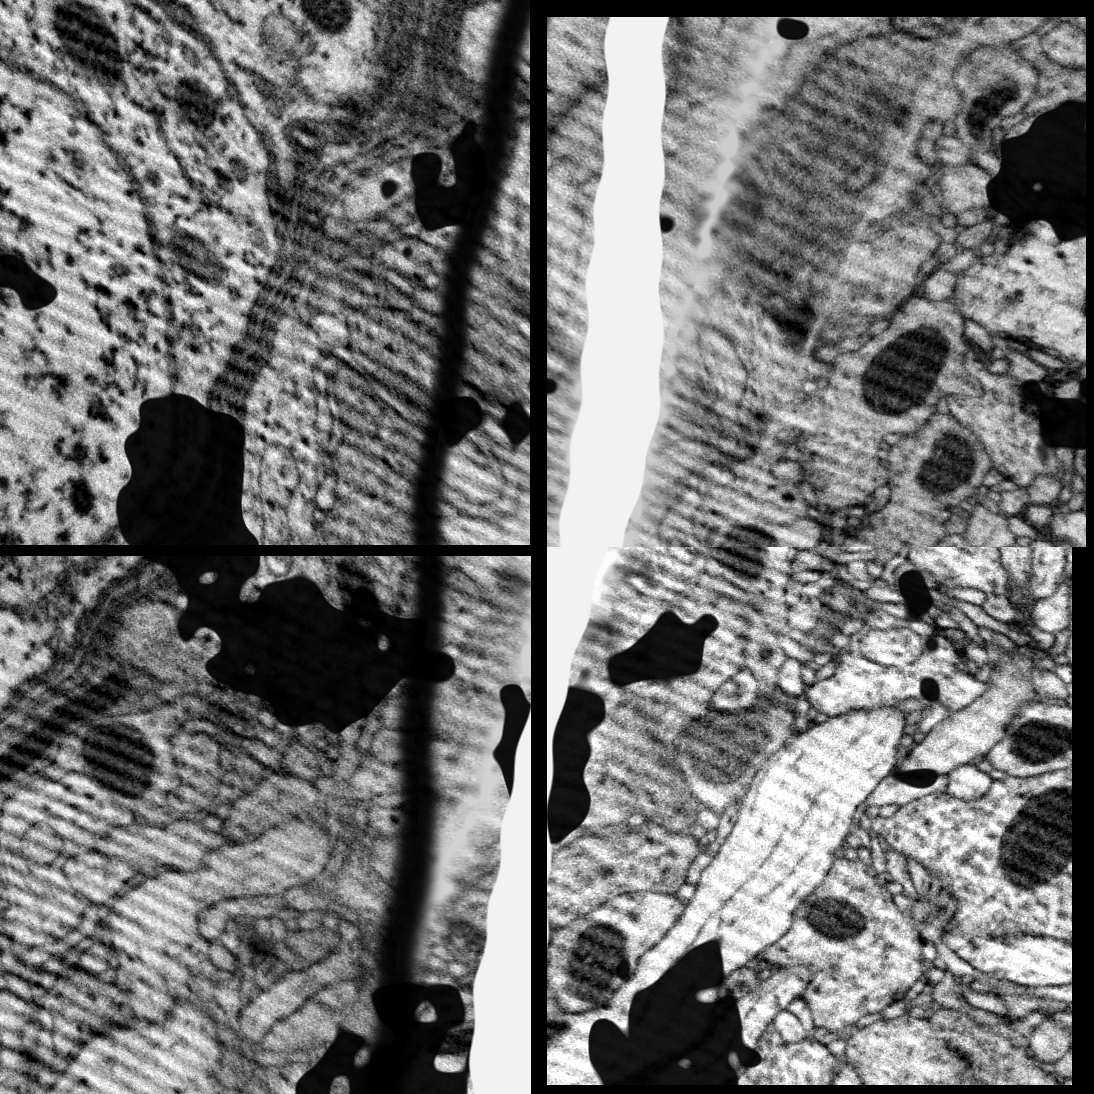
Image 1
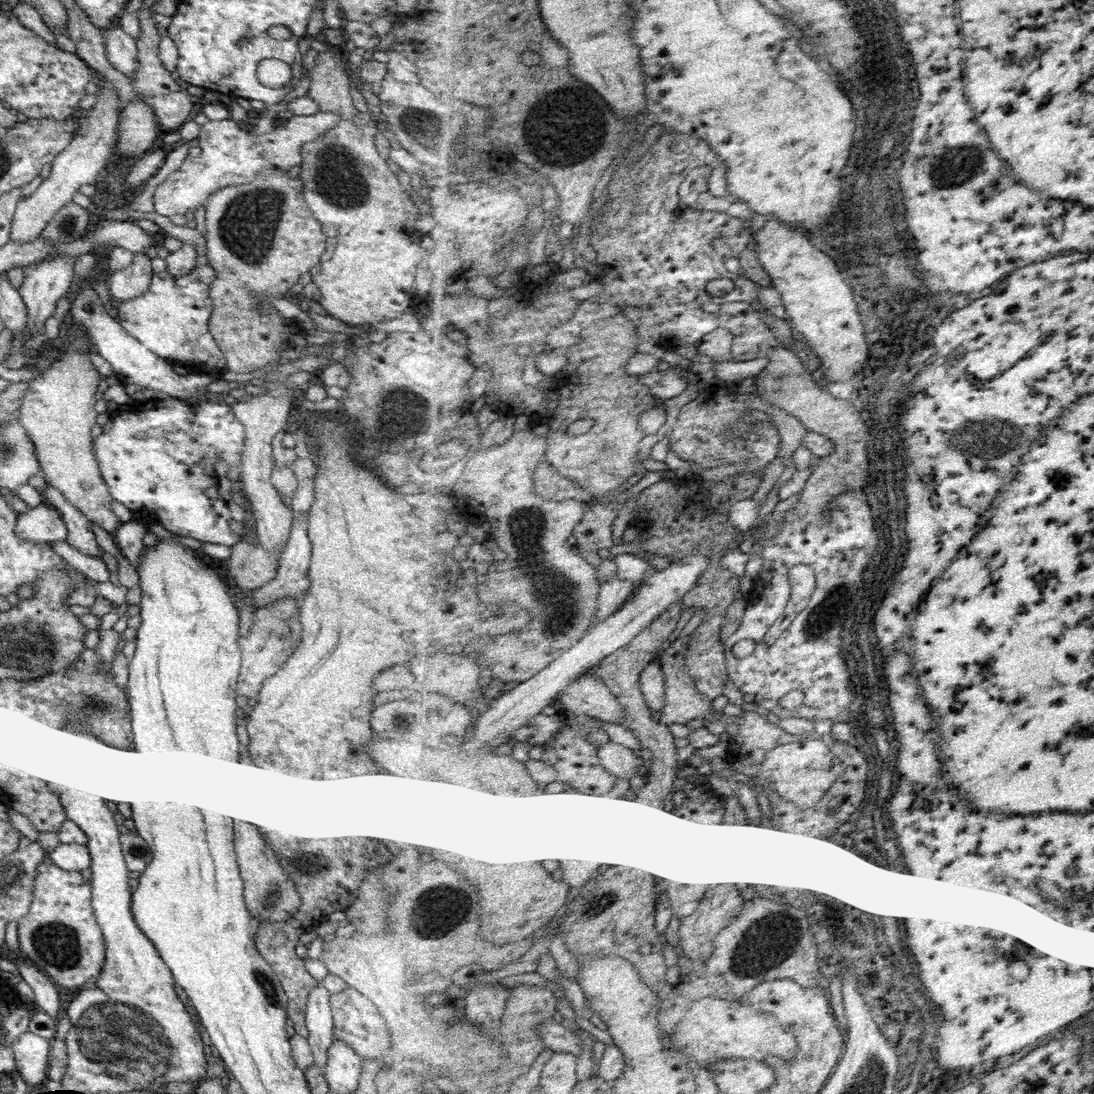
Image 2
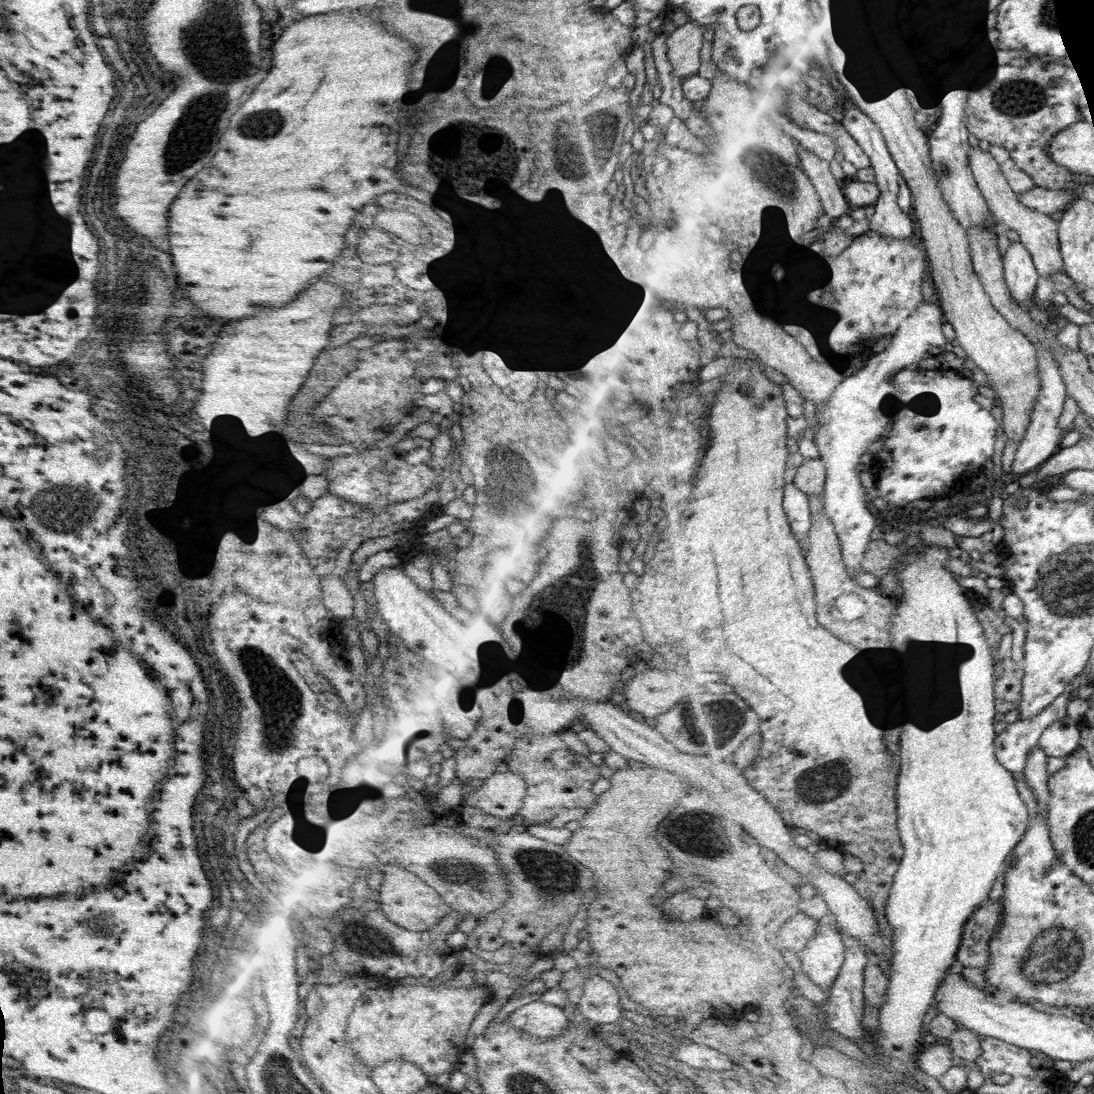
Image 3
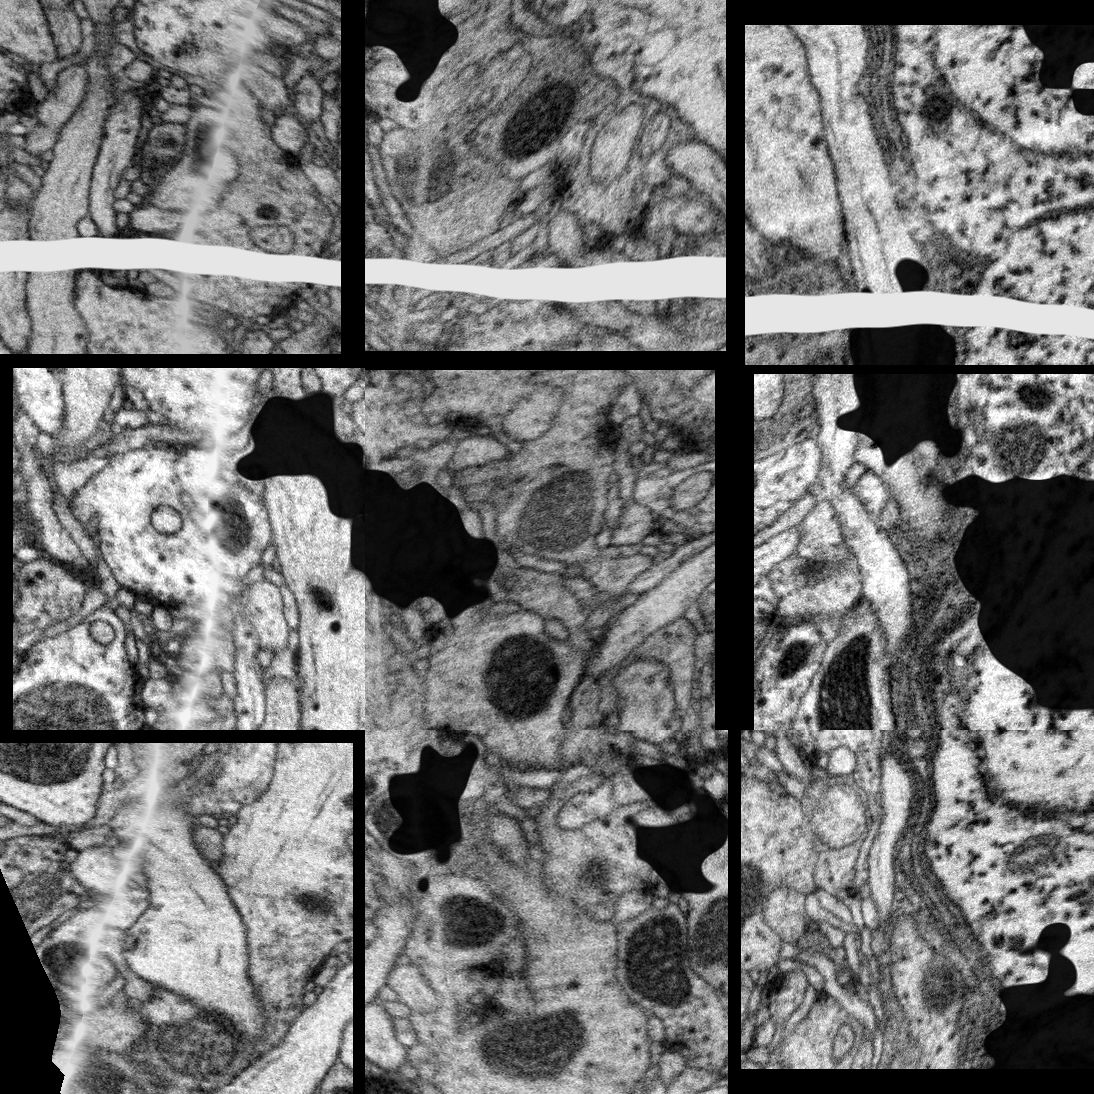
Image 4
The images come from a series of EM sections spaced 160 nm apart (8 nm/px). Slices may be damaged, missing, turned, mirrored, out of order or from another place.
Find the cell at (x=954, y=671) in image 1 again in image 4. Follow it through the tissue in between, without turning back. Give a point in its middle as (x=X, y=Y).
(x=122, y=499)

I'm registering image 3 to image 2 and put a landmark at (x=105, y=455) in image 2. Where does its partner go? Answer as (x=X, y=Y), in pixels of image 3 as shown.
(x=976, y=419)

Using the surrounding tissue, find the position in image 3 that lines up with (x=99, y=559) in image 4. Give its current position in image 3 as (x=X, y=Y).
(x=1007, y=447)

